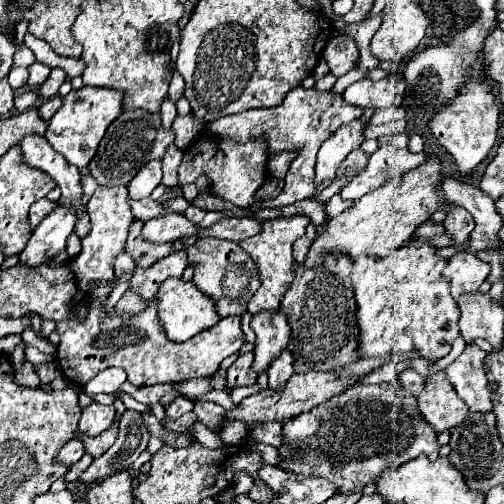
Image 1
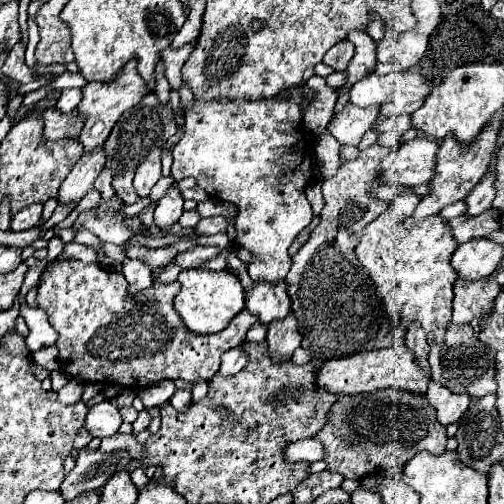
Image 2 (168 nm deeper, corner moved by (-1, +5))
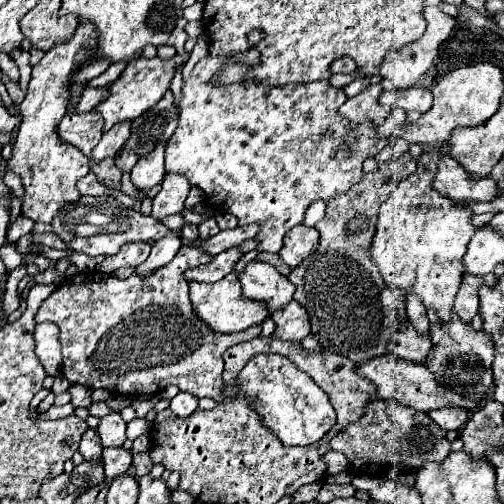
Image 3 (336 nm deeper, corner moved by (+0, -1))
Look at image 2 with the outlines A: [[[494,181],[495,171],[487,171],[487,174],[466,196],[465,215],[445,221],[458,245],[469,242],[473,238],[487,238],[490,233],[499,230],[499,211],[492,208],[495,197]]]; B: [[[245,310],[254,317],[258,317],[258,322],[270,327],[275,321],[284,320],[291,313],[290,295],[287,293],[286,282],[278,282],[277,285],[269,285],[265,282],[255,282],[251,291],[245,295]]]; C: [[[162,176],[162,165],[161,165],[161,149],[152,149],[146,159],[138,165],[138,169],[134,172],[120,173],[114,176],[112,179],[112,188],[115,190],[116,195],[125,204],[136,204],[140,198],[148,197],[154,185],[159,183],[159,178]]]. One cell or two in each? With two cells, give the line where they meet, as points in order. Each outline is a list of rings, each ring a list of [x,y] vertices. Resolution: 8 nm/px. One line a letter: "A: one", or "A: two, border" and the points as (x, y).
A: two, border (491, 209), (482, 211), (477, 215), (465, 216)
B: one
C: two, border (134, 172), (132, 175), (132, 185), (134, 191), (140, 197)

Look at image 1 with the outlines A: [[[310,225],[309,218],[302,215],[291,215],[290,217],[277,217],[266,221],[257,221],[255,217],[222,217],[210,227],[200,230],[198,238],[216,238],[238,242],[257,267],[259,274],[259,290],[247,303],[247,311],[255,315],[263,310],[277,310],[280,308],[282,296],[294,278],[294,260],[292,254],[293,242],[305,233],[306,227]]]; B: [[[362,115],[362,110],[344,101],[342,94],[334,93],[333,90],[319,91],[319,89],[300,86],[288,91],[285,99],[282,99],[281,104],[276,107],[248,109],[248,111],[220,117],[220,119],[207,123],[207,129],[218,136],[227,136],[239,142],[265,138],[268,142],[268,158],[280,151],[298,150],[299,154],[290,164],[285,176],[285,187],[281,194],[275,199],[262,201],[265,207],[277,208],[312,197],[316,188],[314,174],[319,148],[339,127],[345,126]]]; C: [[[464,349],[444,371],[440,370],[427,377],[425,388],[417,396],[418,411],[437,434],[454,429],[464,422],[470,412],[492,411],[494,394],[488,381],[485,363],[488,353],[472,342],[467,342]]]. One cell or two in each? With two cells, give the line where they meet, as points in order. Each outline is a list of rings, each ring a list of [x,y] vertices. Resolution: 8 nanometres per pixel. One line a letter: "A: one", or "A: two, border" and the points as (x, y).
A: two, border (262, 222), (259, 230), (238, 242)
B: one
C: two, border (444, 371), (444, 376), (466, 405), (469, 412)

